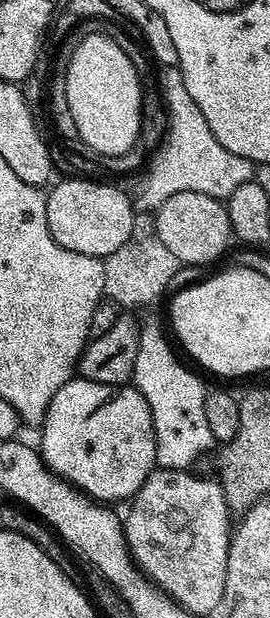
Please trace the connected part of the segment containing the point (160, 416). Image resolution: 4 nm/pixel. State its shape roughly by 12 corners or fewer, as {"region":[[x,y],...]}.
{"region":[[144,322],[133,386],[153,413],[155,462],[186,471],[217,443],[208,388]]}

